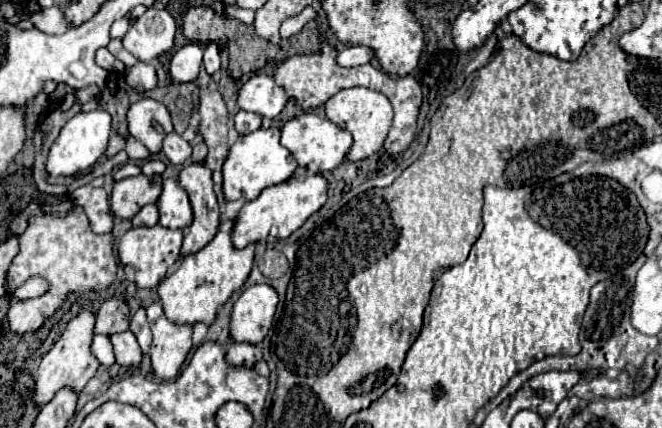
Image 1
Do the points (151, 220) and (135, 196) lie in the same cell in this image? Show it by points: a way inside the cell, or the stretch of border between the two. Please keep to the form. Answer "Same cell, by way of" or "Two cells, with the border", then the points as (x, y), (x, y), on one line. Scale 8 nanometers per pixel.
Two cells, with the border (130, 221), (130, 219), (133, 216), (135, 216), (135, 214), (139, 212), (141, 208), (143, 208), (143, 206), (147, 206), (147, 204), (156, 204)

